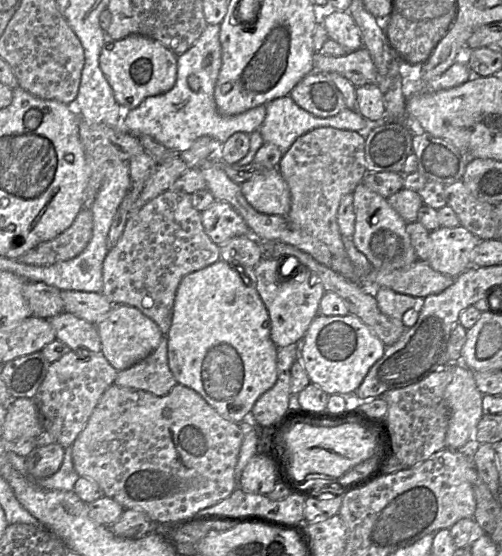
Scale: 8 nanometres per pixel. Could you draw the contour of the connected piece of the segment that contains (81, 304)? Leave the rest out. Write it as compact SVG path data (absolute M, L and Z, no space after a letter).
M61 290L61 297L64 302L64 312L95 325L113 307L102 293Z

